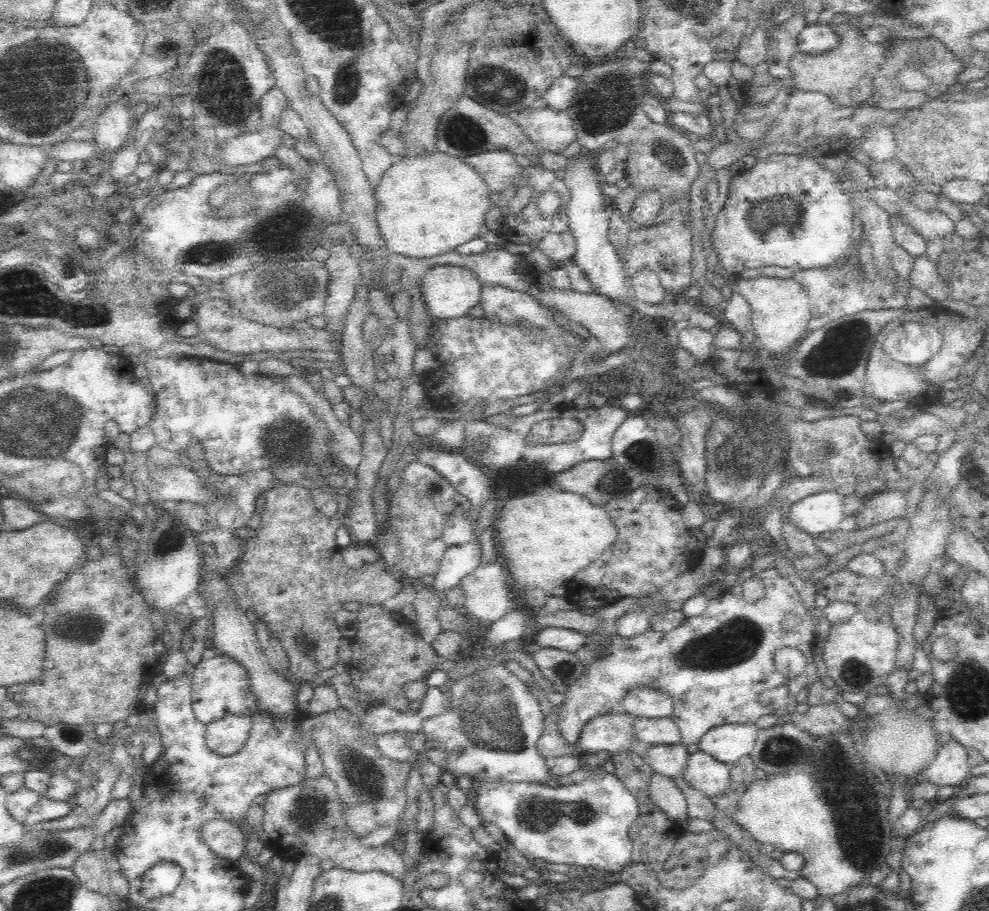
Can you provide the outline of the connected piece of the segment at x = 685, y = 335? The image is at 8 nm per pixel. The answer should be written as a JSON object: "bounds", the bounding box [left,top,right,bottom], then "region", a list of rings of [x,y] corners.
{"bounds":[679,326,716,366],"region":[[[690,326],[679,331],[679,346],[688,350],[696,357],[699,363],[711,363],[716,366],[712,357],[714,332],[713,330],[702,329],[700,326]]]}

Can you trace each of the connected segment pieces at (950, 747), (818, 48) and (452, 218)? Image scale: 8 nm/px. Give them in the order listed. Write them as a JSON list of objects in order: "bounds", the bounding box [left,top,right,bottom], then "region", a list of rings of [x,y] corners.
[{"bounds":[923,739,971,787],"region":[[[954,739],[939,748],[936,758],[923,770],[923,780],[942,787],[965,786],[971,777],[967,748]]]},{"bounds":[798,23,842,54],"region":[[[831,23],[806,25],[799,35],[798,50],[805,54],[824,54],[830,50],[836,50],[842,42]]]},{"bounds":[374,150,494,258],"region":[[[438,150],[430,154],[397,159],[395,163],[384,172],[380,182],[376,184],[374,190],[374,196],[377,202],[375,217],[381,237],[384,239],[388,250],[403,255],[404,257],[430,258],[437,254],[444,254],[452,250],[457,250],[460,245],[472,240],[472,238],[478,237],[478,233],[481,231],[480,229],[483,228],[483,224],[485,224],[486,212],[494,205],[493,201],[490,199],[491,190],[488,189],[488,185],[484,184],[484,179],[482,179],[480,173],[476,172],[472,166],[468,165],[464,159],[456,158],[454,155],[446,154],[446,152],[440,152]]]}]

